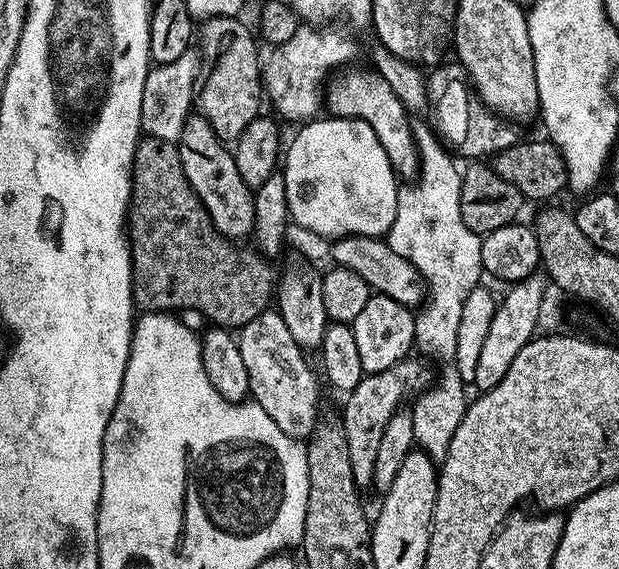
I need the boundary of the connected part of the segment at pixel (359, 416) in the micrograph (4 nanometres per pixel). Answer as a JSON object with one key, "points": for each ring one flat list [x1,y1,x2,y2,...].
{"points":[[415,357,402,359,389,369,372,375,364,374,357,389,346,392,347,404,343,407,341,422,345,429,345,441,349,445,349,461,353,461,353,477,360,485,370,484,373,477,373,463,377,461,377,448,381,446,381,433,389,425,389,417,404,406,407,390,419,393,428,386,427,371]]}

